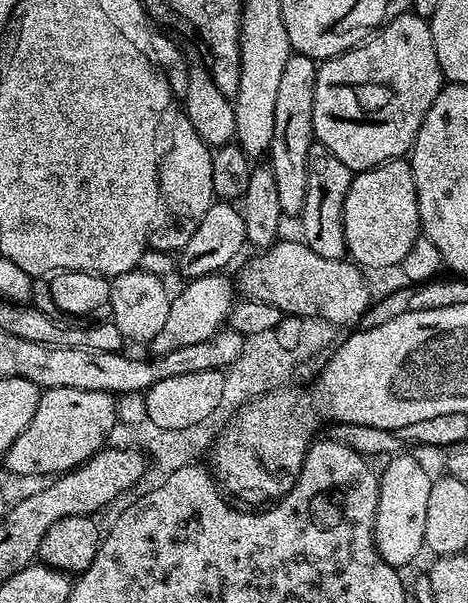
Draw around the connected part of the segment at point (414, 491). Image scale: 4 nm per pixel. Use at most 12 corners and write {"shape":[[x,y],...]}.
{"shape":[[414,455],[380,476],[385,561],[424,549],[431,479]]}

